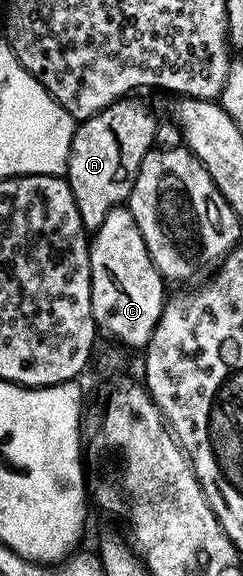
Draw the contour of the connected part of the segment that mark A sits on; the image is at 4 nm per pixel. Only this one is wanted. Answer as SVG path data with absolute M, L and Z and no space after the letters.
M126 100L114 101L98 114L83 120L74 130L64 176L76 199L82 226L88 231L98 229L108 216L108 211L129 202L140 163L144 163L144 155L155 148L154 136L158 130L159 118L154 118L154 113L148 106Z

